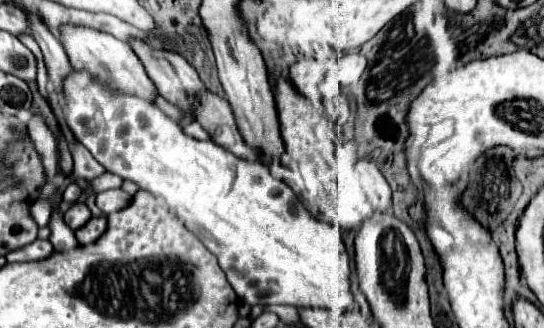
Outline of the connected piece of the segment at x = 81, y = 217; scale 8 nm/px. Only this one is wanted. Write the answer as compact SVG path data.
M74 204L74 206L64 214L64 222L66 222L72 230L82 228L90 218L92 218L92 214L90 214L90 210L88 210L86 204Z

